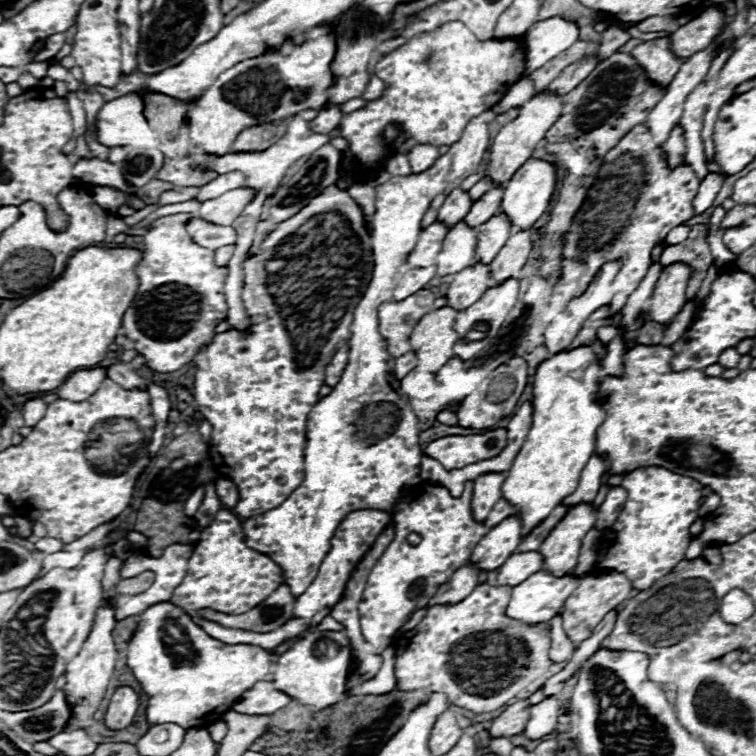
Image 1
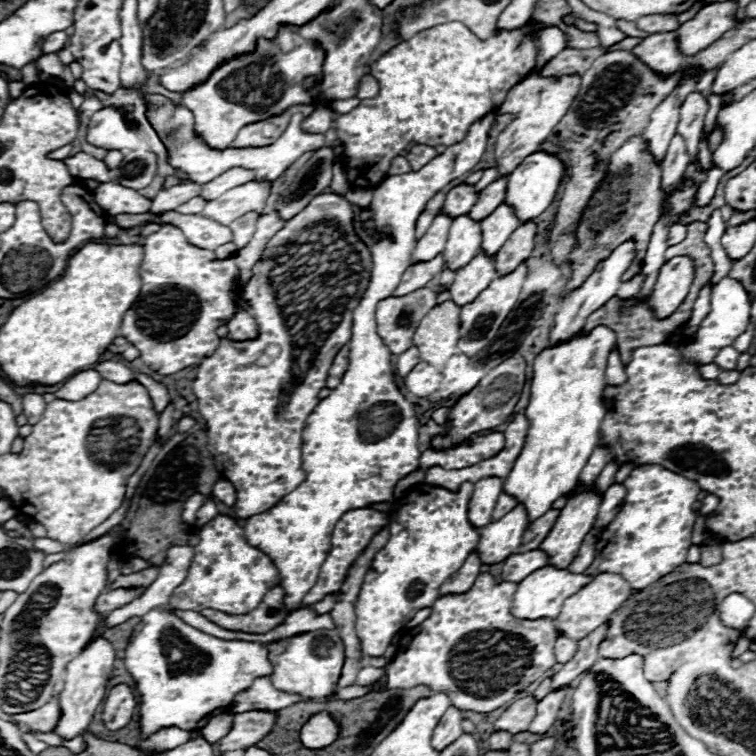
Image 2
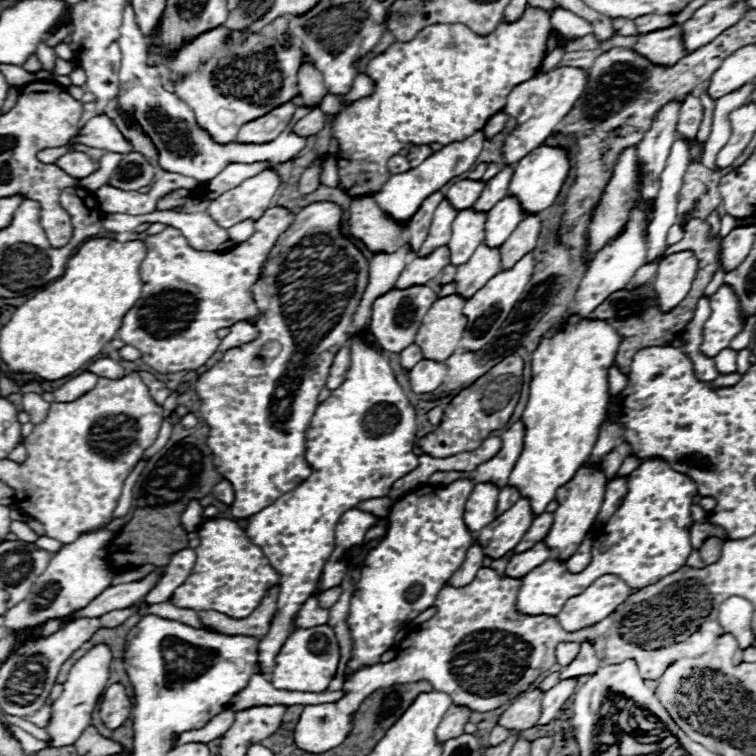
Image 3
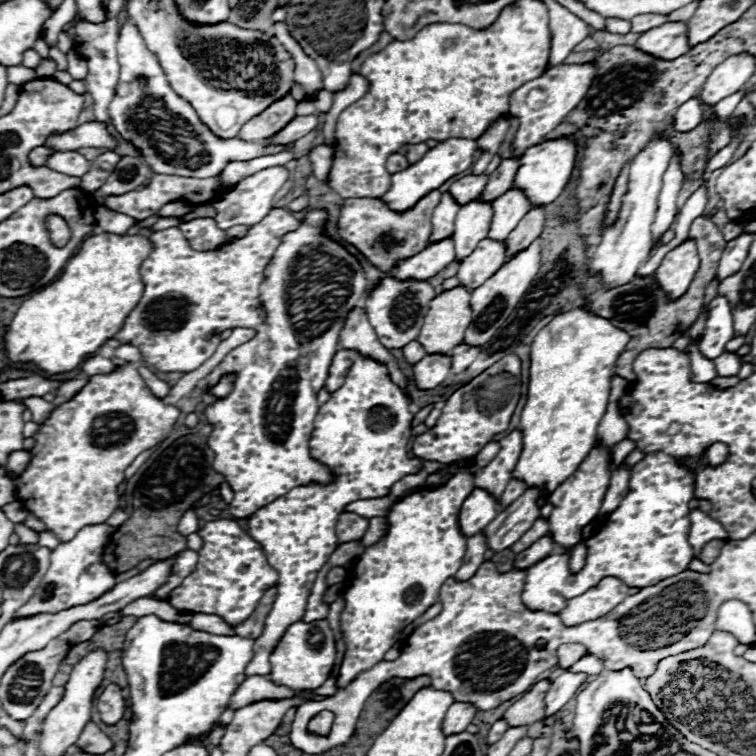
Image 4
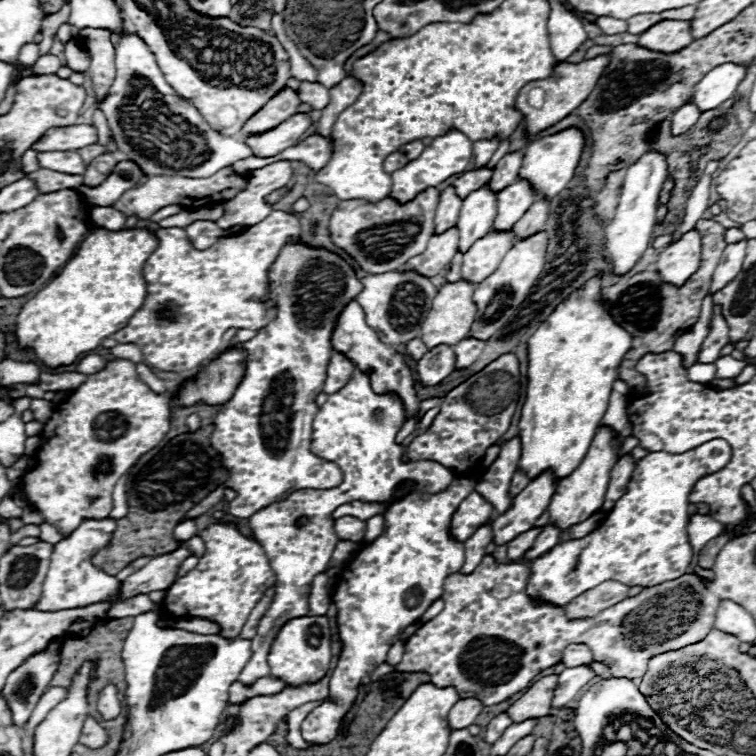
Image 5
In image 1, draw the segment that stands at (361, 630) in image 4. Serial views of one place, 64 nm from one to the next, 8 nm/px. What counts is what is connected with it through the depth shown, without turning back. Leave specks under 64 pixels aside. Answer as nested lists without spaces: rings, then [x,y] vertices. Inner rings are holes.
[[[444,486],[428,488],[430,490],[424,490],[394,514],[396,538],[372,568],[358,604],[362,634],[378,654],[388,646],[390,636],[410,618],[410,614],[424,608],[438,586],[468,562],[474,546],[488,532],[484,524],[474,520],[470,498],[452,498]],[[410,532],[418,532],[422,542],[410,546],[406,540]]]

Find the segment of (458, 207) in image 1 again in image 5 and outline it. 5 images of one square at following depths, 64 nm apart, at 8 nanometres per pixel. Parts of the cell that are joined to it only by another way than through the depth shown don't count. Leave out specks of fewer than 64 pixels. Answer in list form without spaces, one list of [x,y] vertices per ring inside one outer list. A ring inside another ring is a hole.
[[[480,168],[480,170],[470,170],[466,172],[462,178],[458,178],[452,186],[454,186],[454,192],[464,200],[466,194],[472,194],[474,190],[478,190],[478,186],[484,186],[492,176],[492,170],[488,168]]]

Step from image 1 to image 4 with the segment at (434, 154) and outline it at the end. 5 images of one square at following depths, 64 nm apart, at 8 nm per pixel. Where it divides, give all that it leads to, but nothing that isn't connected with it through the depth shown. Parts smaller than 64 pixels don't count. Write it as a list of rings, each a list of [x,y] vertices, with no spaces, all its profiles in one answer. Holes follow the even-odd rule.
[[[422,142],[422,144],[414,144],[414,146],[410,146],[410,148],[408,148],[406,158],[408,158],[408,162],[412,164],[412,162],[418,162],[426,152],[428,152],[428,146],[426,146],[424,142]]]

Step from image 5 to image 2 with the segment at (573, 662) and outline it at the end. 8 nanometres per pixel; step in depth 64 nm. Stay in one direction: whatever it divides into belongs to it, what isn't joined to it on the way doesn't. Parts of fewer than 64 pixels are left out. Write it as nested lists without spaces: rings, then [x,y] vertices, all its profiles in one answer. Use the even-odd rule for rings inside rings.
[[[558,636],[556,638],[556,646],[554,646],[554,656],[560,664],[566,664],[578,650],[578,642],[566,638],[566,636]]]

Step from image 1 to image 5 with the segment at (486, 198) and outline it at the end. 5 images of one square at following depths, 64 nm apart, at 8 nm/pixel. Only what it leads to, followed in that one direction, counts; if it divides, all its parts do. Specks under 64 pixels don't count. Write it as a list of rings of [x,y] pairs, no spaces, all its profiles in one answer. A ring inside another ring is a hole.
[[[514,152],[514,154],[506,154],[498,166],[494,168],[494,174],[490,178],[490,190],[500,192],[504,190],[504,186],[508,186],[510,182],[518,180],[518,170],[522,166],[522,154]]]

